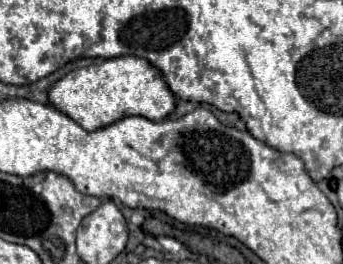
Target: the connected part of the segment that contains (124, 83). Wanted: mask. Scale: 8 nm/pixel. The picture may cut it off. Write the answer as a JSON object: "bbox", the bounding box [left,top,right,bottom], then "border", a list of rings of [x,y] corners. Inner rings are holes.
{"bbox":[49,55,175,131],"border":[[[131,55],[100,59],[89,67],[67,73],[49,89],[49,101],[55,109],[77,121],[85,131],[107,127],[131,115],[141,115],[151,121],[163,121],[175,111],[175,97],[171,95],[163,73],[147,59]]]}

